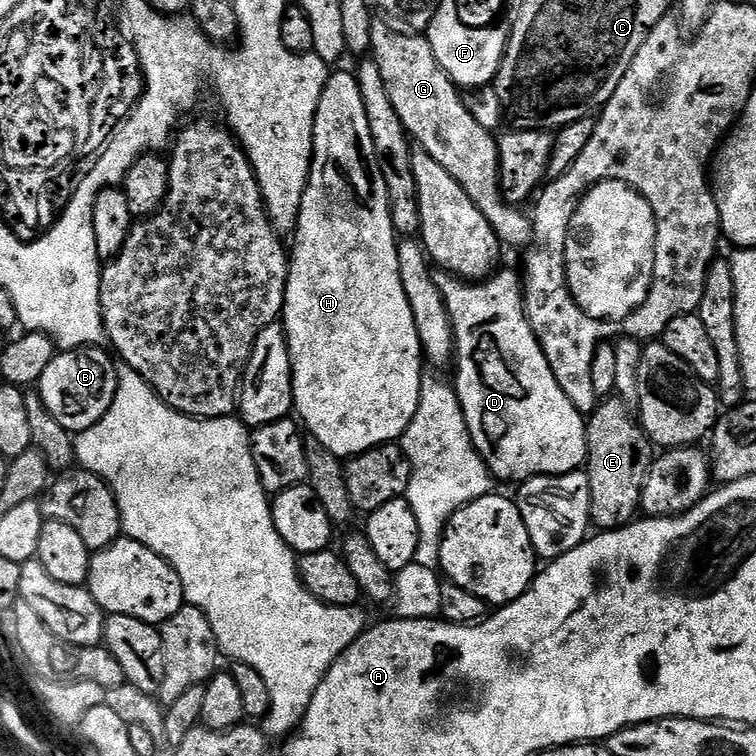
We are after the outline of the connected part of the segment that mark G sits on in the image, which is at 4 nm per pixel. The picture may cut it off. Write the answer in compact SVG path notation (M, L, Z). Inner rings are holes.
M373 19L370 56L378 62L378 70L382 70L390 102L394 102L394 110L398 110L398 118L402 118L409 137L419 147L425 148L438 166L446 166L462 190L466 190L474 206L482 210L500 241L507 247L509 244L519 250L527 249L534 240L532 222L527 215L520 213L523 211L519 207L509 204L500 191L500 145L497 137L492 137L464 105L461 89L442 70L438 58L434 58L428 39L408 30L395 32L391 26L387 19Z

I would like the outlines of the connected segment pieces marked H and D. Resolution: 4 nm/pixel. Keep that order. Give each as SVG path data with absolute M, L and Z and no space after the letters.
M333 71L322 90L322 98L318 102L318 114L314 118L312 172L308 176L308 185L302 198L294 239L296 239L296 245L291 245L290 248L288 285L282 323L288 339L292 363L292 402L295 415L302 421L311 439L317 440L323 448L330 450L330 454L341 458L351 458L371 448L377 448L379 444L399 441L419 408L422 349L418 338L418 326L414 326L414 310L410 310L410 302L402 286L402 274L398 274L398 250L396 249L398 233L392 221L386 178L382 178L382 166L378 162L374 138L370 138L370 122L366 118L366 106L362 106L362 90L351 71Z
M443 270L437 271L435 277L438 290L444 295L444 301L448 307L448 317L452 323L452 334L454 337L454 352L458 360L460 356L460 365L456 368L454 389L464 411L466 426L469 428L470 435L472 435L473 446L480 452L481 458L493 477L500 482L501 480L523 482L531 480L533 476L561 476L567 472L577 471L588 459L586 420L581 412L576 409L574 402L570 402L570 398L566 398L566 394L562 394L562 386L558 386L558 378L554 378L554 370L550 370L550 362L546 362L546 354L530 326L528 315L524 309L524 290L521 273L519 271L503 272L503 270L500 270L489 276L487 280L479 282L462 280L459 276L454 276L451 272Z

